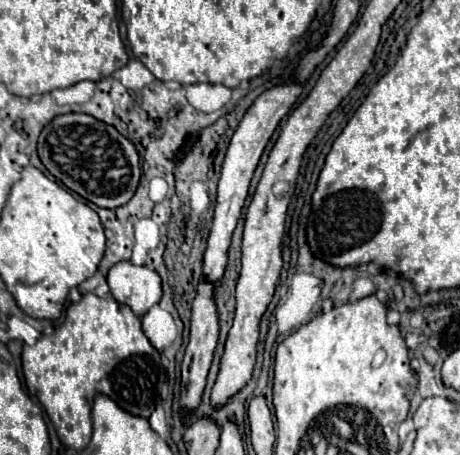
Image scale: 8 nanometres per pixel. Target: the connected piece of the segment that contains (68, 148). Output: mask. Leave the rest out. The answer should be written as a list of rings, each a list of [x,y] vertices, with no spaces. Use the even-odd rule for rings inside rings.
[[[56,116],[40,134],[38,154],[52,176],[100,208],[124,206],[130,202],[140,182],[140,164],[134,144],[114,126],[98,122],[94,116]]]

